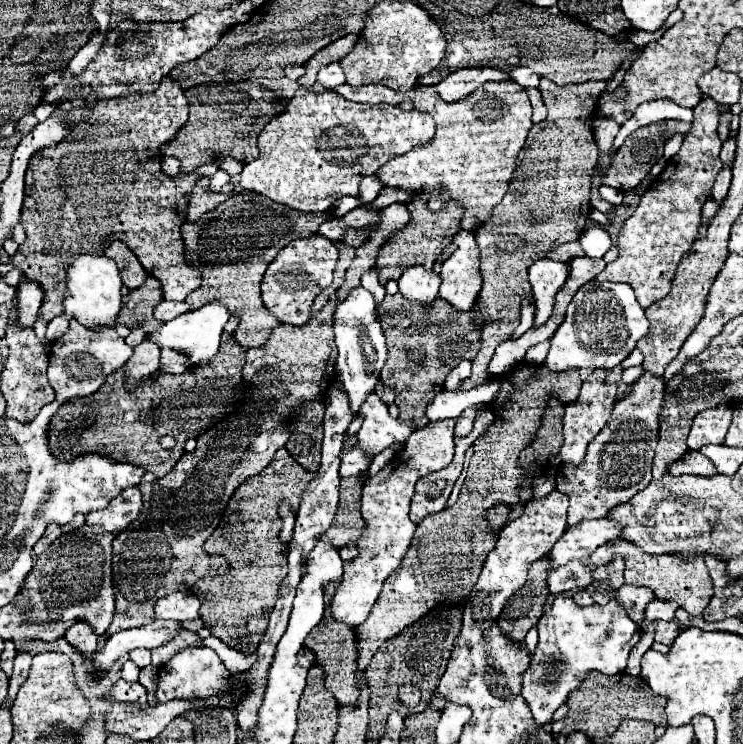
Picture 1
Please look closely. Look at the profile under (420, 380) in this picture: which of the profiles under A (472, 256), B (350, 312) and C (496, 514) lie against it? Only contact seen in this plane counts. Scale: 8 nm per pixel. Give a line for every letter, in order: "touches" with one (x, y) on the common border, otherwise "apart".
A: touches (454, 306)
B: touches (385, 341)
C: apart

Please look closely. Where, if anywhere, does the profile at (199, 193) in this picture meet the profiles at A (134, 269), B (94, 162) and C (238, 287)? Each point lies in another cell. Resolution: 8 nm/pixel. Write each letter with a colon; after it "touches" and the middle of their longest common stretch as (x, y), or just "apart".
A: apart
B: touches (192, 194)
C: touches (218, 205)

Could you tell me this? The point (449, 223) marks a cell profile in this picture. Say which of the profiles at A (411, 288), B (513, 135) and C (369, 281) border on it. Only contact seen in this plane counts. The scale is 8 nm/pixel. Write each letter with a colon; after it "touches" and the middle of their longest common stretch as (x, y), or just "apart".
A: touches (414, 265)
B: touches (443, 205)
C: touches (377, 276)

